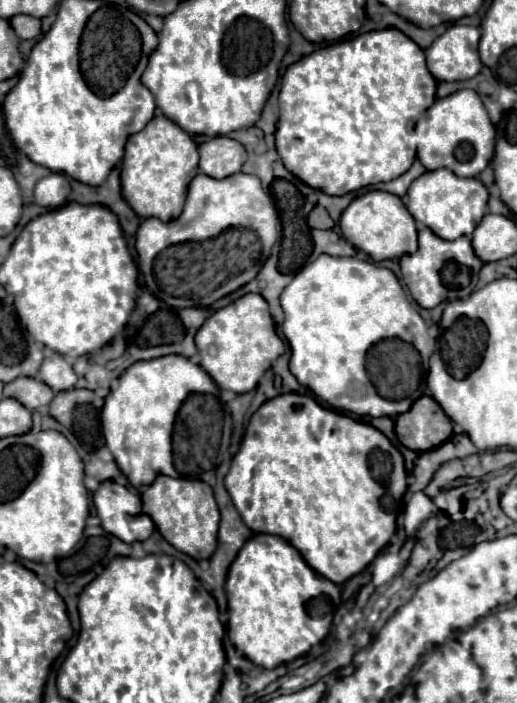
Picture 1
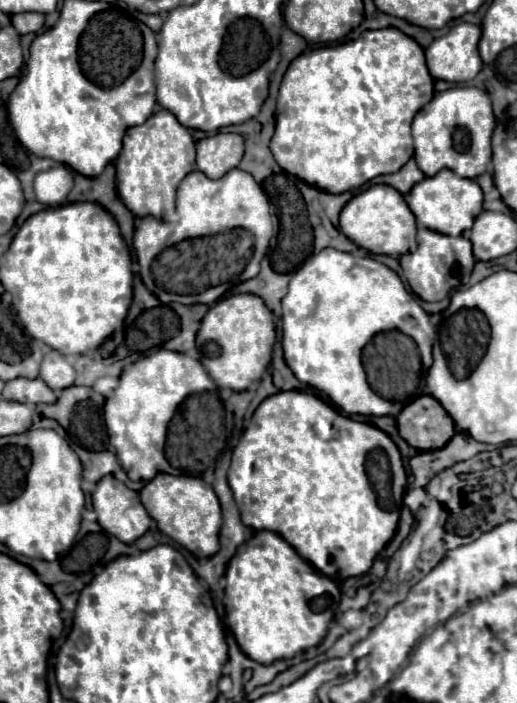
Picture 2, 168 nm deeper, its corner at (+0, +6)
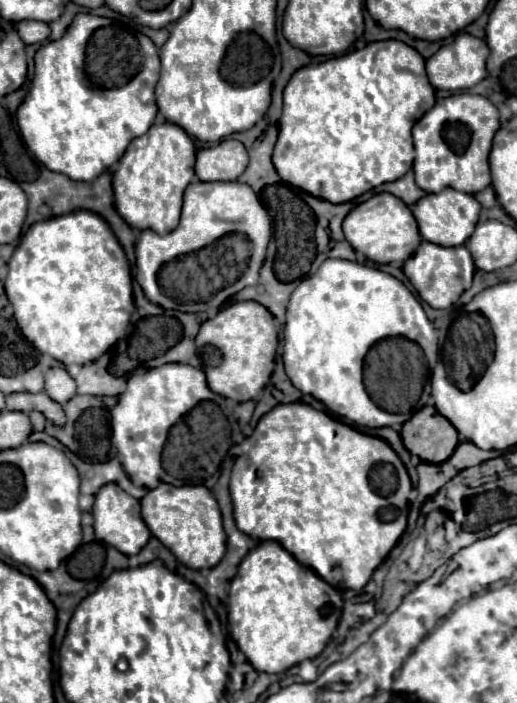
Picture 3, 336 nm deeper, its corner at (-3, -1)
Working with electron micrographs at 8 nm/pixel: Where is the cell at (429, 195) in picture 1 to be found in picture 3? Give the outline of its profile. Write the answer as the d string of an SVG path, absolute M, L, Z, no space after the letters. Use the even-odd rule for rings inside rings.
M444 188L438 194L426 194L424 198L420 198L410 208L412 208L412 214L418 222L420 236L424 240L440 244L440 246L460 246L460 244L464 244L472 236L474 226L476 226L478 216L480 216L480 210L482 210L480 202L472 194L458 192L454 188Z

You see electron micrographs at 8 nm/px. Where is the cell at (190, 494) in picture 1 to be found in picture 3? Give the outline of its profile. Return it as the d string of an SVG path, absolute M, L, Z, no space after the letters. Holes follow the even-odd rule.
M162 482L142 500L142 518L150 532L188 568L214 568L224 556L226 534L216 498L206 486L172 486Z

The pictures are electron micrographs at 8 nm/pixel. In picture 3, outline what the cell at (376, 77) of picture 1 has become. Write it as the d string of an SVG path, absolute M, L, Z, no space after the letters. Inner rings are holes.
M382 40L382 42L370 42L368 46L364 46L362 50L354 50L336 58L328 58L324 62L318 64L310 64L304 66L300 70L296 70L288 82L288 86L284 88L284 110L282 110L282 118L280 118L280 134L278 134L278 142L274 146L274 156L272 162L280 174L280 178L296 188L306 190L308 194L328 200L332 204L342 204L342 202L350 202L358 196L362 196L364 192L384 184L384 182L394 182L398 178L402 178L414 162L414 144L412 144L412 126L418 118L422 118L422 114L426 110L430 110L436 104L436 92L430 86L430 80L426 78L426 70L424 70L424 58L410 48L408 44L400 42L400 40Z

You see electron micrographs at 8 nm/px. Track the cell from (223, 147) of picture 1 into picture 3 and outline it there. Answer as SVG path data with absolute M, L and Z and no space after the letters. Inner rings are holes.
M224 140L196 156L196 176L202 182L236 180L248 166L248 152L238 140Z

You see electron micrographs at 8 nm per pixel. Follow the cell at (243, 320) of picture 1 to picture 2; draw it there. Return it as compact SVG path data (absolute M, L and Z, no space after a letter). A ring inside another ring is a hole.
M233 295L233 297L225 297L221 301L217 301L205 315L205 325L201 321L201 327L197 331L197 349L201 355L201 363L207 369L207 373L211 375L211 379L225 389L233 389L233 391L245 391L249 389L255 381L261 379L261 375L265 373L267 365L271 363L271 351L273 351L273 343L275 343L275 325L273 325L273 313L265 307L263 299L259 299L257 295Z

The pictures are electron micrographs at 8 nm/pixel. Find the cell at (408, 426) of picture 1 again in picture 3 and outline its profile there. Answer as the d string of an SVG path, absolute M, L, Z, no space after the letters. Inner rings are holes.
M434 406L418 410L418 414L402 426L400 434L404 446L430 464L444 462L458 446L458 432Z

